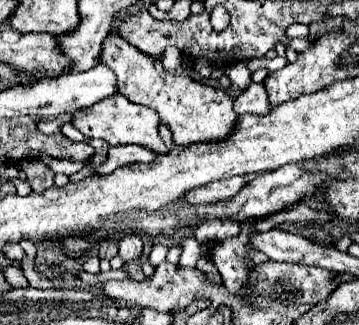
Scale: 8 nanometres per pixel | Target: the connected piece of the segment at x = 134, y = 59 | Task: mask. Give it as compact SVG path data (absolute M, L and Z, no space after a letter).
M111 32L103 40L99 62L107 64L115 72L117 92L135 104L153 108L159 114L161 124L171 130L173 142L179 146L187 146L193 142L215 142L219 138L225 138L235 124L237 114L233 112L233 100L223 88L201 84L187 74L165 72L161 60L139 52L119 34Z

